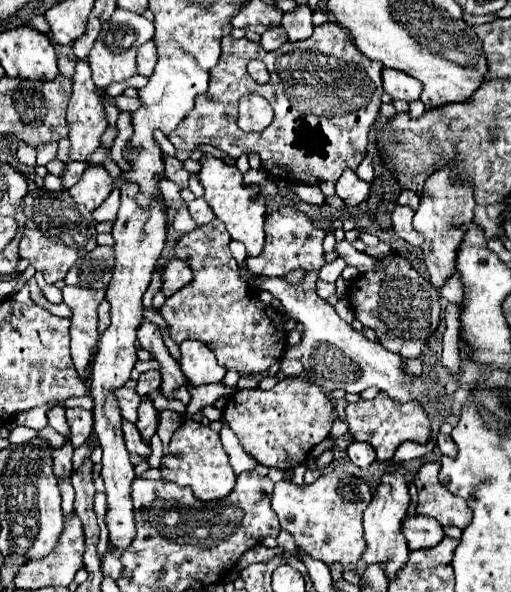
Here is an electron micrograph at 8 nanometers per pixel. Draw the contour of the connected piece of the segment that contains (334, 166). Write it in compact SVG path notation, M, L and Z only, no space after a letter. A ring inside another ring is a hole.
M332 21L318 25L306 41L288 41L276 51L264 51L260 43L252 43L246 37L234 39L226 35L222 39L218 65L210 69L208 91L196 97L190 115L168 135L178 151L176 159L190 159L192 151L200 145L212 145L232 159L256 153L266 173L304 185L318 185L324 181L336 183L346 169L356 171L366 155L368 131L382 105L384 67L380 61L362 55L350 39L342 41L342 37L348 37L348 33L342 33L340 25ZM250 59L266 63L272 77L268 85L258 85L246 73ZM358 67L372 85L358 85ZM246 93L266 97L274 109L274 121L262 133L244 133L236 125L238 99Z

